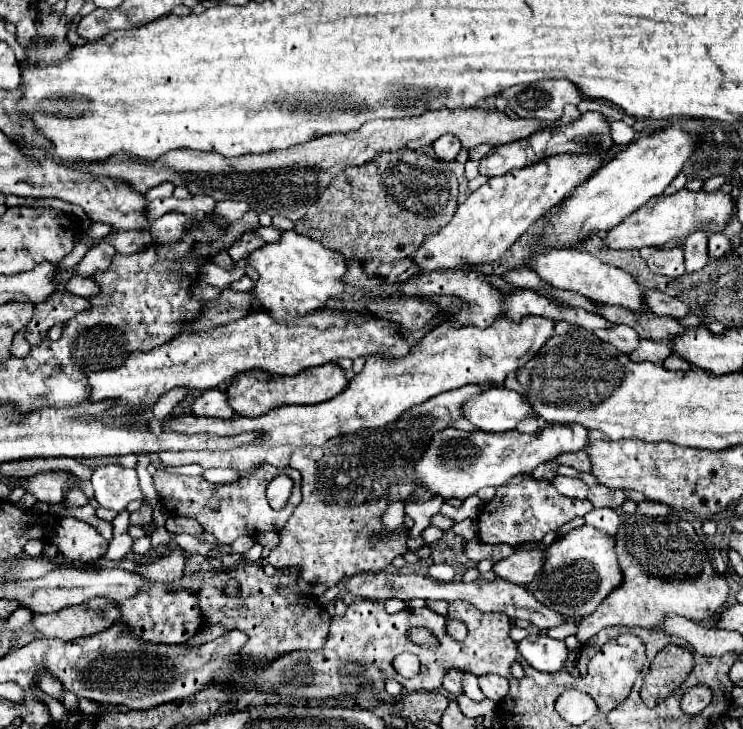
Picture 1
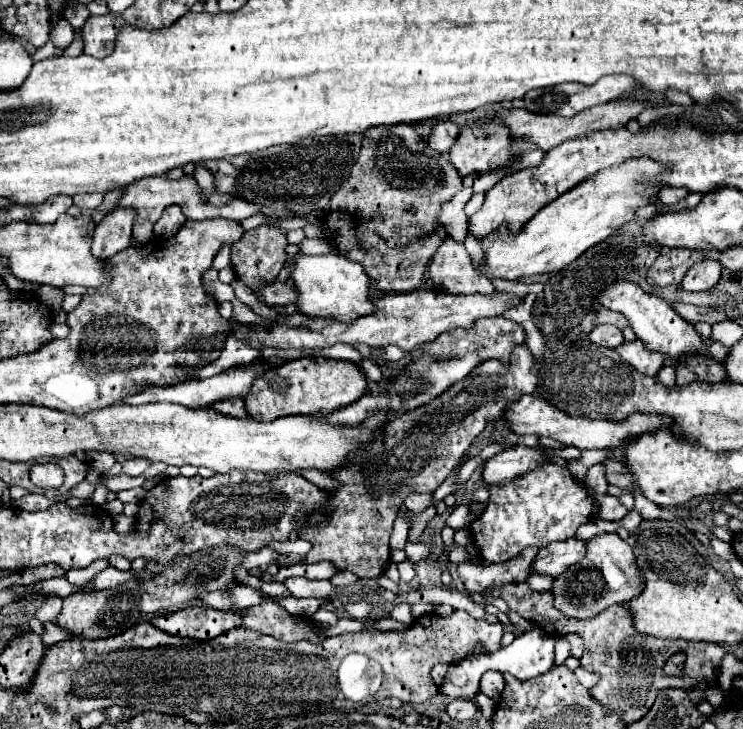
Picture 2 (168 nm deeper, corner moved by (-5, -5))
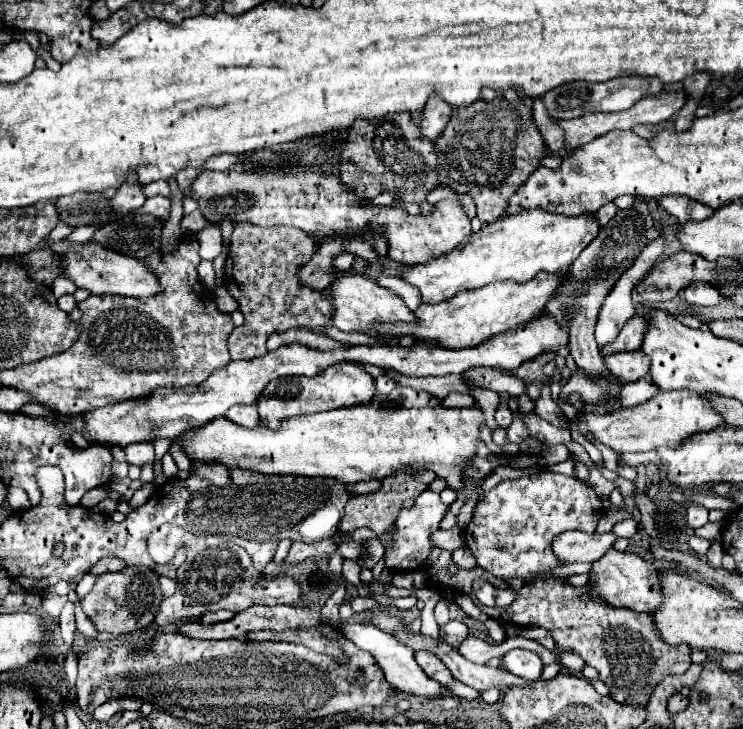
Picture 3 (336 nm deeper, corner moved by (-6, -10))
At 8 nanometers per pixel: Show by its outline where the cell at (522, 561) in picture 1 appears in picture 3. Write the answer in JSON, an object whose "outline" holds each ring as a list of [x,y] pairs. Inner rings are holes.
{"outline":[[[579,530],[563,532],[553,540],[553,550],[557,558],[565,564],[573,562],[597,562],[613,544],[617,536],[613,532],[587,534]]]}

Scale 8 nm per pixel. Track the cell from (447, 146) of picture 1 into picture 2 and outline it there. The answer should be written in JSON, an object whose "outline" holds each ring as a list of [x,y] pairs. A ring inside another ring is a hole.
{"outline":[[[440,121],[432,133],[430,133],[430,141],[428,145],[434,149],[434,151],[440,151],[440,153],[448,153],[452,149],[452,145],[456,143],[458,139],[458,127],[450,121]]]}

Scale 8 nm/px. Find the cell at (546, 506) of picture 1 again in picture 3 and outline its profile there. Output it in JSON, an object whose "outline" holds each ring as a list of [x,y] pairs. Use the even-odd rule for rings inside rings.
{"outline":[[[547,472],[537,478],[503,480],[485,492],[473,510],[471,522],[463,530],[463,538],[477,564],[493,576],[503,580],[527,578],[529,574],[549,572],[561,566],[551,548],[557,534],[565,530],[595,530],[601,516],[603,502],[589,484],[573,476]]]}

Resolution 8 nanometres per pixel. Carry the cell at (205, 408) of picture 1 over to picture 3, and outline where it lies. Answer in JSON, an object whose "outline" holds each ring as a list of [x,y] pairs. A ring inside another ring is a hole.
{"outline":[[[255,404],[253,406],[233,406],[225,416],[227,416],[227,420],[231,420],[231,422],[235,422],[239,426],[245,426],[245,428],[261,426],[261,420],[259,420]]]}

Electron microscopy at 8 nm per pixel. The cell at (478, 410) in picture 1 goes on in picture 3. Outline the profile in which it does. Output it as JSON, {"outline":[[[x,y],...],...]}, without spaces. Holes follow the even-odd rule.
{"outline":[[[691,390],[659,392],[645,404],[621,408],[611,414],[579,414],[581,434],[587,440],[599,440],[615,452],[647,452],[661,446],[677,448],[687,436],[703,430],[715,430],[725,424],[723,416],[711,406],[707,398]]]}

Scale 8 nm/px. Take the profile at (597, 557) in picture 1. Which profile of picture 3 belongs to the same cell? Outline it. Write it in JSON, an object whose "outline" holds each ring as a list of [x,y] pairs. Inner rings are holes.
{"outline":[[[609,550],[599,562],[593,564],[591,568],[591,584],[595,586],[593,588],[593,594],[595,596],[603,596],[603,600],[607,600],[609,604],[617,606],[617,608],[629,608],[629,610],[635,610],[635,612],[655,612],[655,608],[663,602],[663,594],[661,594],[661,580],[659,580],[659,574],[657,570],[645,562],[639,554],[633,554],[633,552],[617,552],[617,550]]]}

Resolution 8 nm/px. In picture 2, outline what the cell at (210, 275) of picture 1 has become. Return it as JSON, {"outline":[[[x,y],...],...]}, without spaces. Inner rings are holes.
{"outline":[[[223,245],[222,249],[216,255],[212,267],[217,271],[222,270],[225,267],[230,266],[230,254],[231,254],[231,245]]]}

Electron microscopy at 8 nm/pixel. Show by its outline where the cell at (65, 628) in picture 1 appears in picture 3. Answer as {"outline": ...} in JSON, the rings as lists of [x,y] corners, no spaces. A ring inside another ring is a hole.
{"outline":[[[123,568],[121,572],[101,574],[93,590],[81,598],[81,608],[99,632],[109,632],[113,636],[131,634],[149,626],[155,620],[155,612],[163,600],[159,588],[159,572],[153,568]]]}

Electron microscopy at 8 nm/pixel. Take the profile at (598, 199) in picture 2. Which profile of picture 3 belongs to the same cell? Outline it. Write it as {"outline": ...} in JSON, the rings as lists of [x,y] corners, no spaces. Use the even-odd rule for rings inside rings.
{"outline":[[[541,208],[521,212],[515,216],[499,218],[493,224],[485,224],[479,232],[471,234],[467,240],[463,240],[461,248],[453,248],[451,252],[437,256],[435,260],[427,260],[423,264],[403,266],[399,276],[409,282],[411,286],[417,286],[421,300],[427,304],[437,304],[443,300],[453,298],[459,290],[473,290],[481,288],[491,282],[499,280],[515,280],[515,282],[529,282],[537,276],[537,272],[567,272],[567,268],[577,260],[581,250],[599,234],[599,224],[593,218],[593,214],[581,214],[581,216],[563,216],[563,214],[551,214]]]}

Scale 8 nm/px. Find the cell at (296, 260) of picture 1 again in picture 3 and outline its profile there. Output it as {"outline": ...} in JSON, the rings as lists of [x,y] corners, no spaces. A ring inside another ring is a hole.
{"outline":[[[357,274],[337,276],[329,290],[331,290],[333,304],[335,304],[333,326],[337,326],[343,332],[361,332],[361,334],[371,334],[377,340],[387,340],[383,334],[373,330],[373,322],[387,324],[387,322],[411,322],[411,320],[415,320],[415,314],[407,308],[407,304],[393,290],[383,288],[365,276],[357,276]]]}

